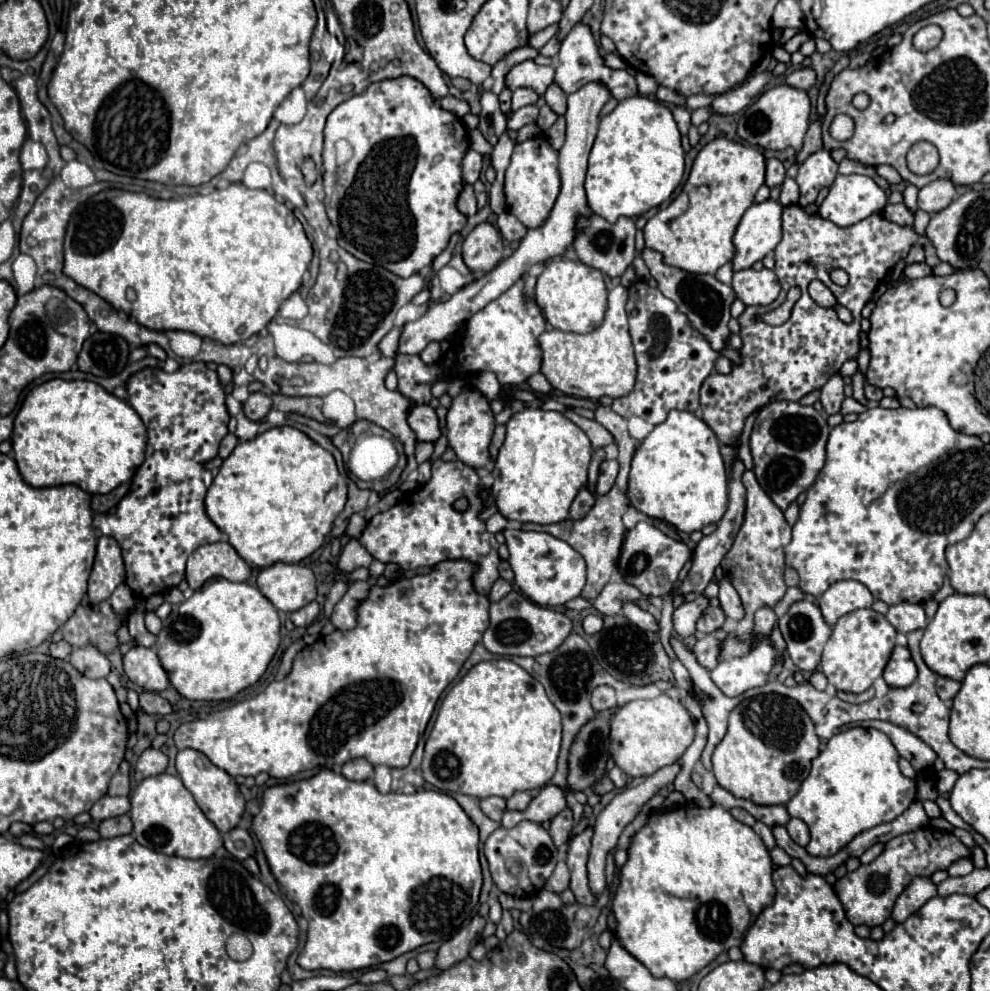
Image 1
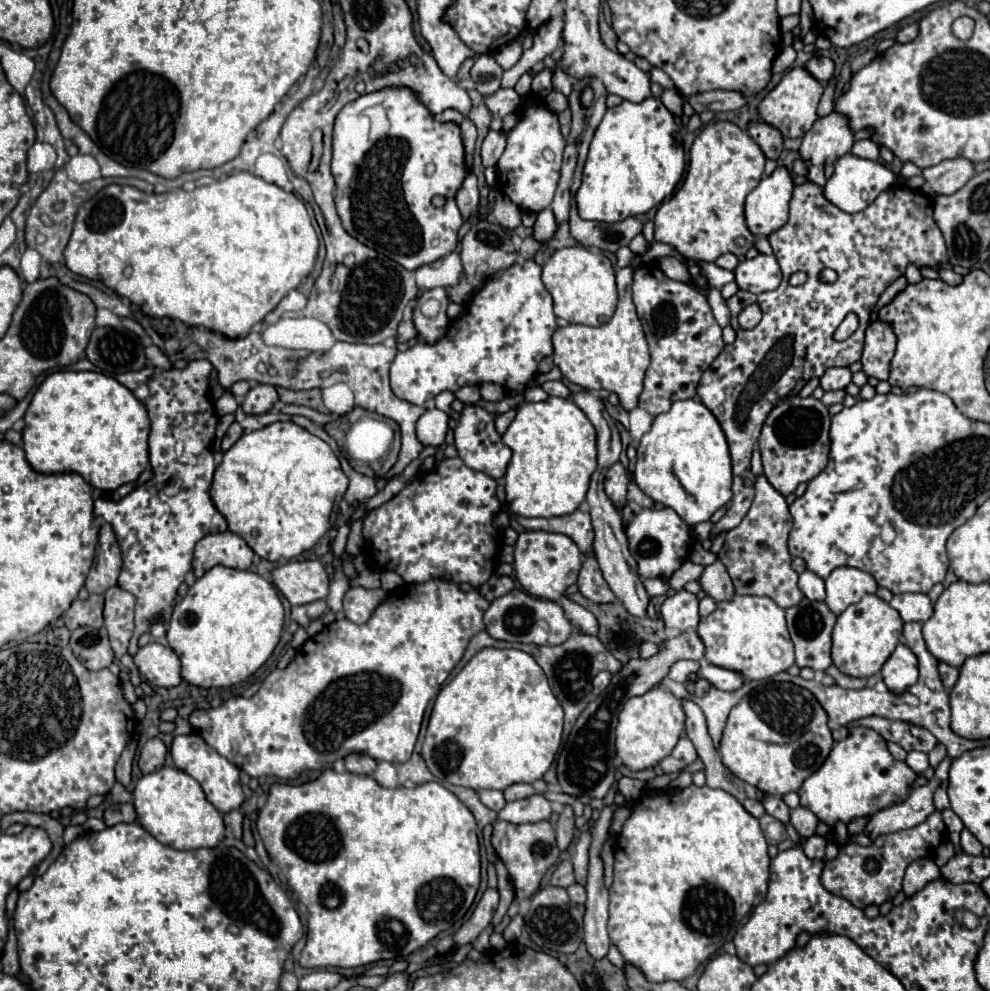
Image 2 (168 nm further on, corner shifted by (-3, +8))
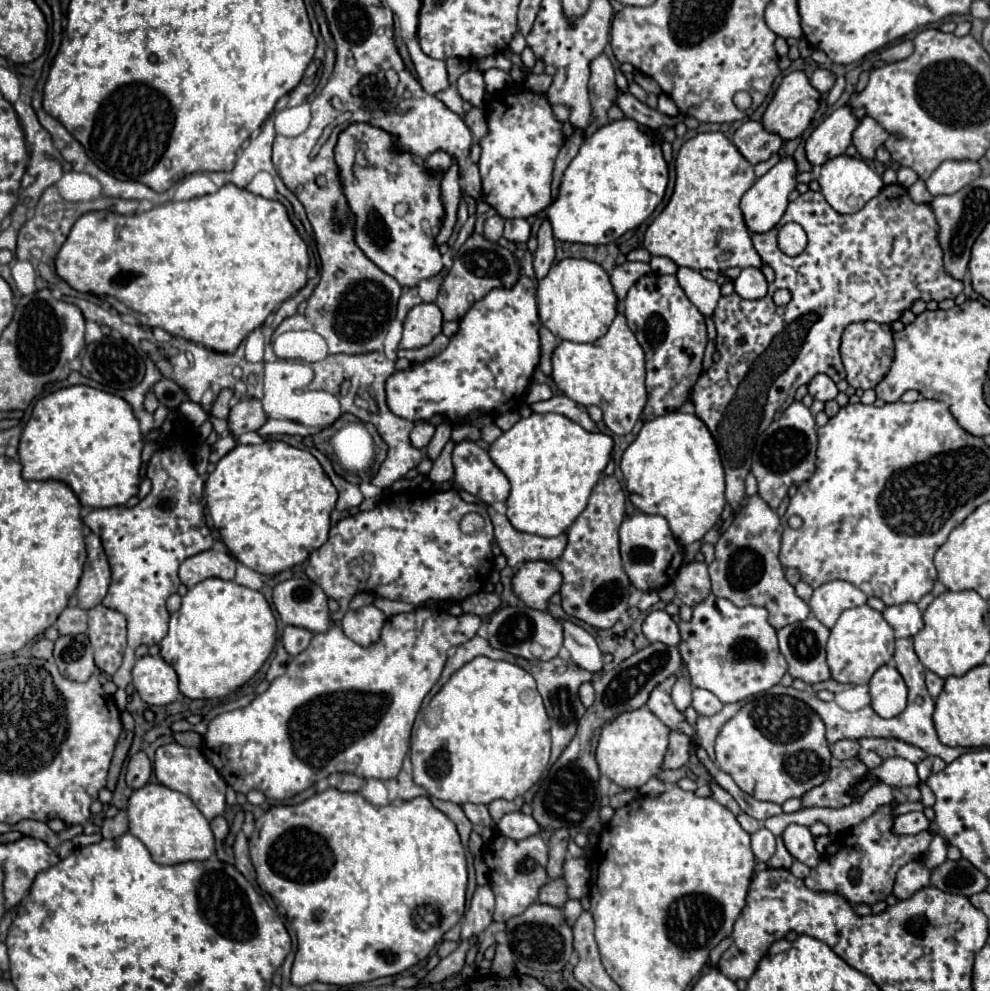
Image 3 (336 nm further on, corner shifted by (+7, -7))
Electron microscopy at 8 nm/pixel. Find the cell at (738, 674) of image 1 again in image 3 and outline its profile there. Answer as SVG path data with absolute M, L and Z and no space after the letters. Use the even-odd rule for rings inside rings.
M694 689L694 691L692 691L692 707L696 709L696 713L698 713L700 717L710 717L710 715L718 713L724 705L722 705L720 699L716 699L716 695L712 695L710 691Z

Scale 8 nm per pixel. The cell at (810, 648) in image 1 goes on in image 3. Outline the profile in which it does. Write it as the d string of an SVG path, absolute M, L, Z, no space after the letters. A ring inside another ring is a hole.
M814 617L778 629L780 653L786 657L788 673L794 679L810 685L830 679L830 667L826 663L828 637L830 629Z

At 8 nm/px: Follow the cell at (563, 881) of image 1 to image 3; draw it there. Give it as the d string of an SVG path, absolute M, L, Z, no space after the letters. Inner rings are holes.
M554 879L554 881L548 881L542 889L540 889L540 903L546 903L546 905L552 905L552 907L558 907L562 909L564 903L568 901L568 895L566 895L566 883L564 879Z

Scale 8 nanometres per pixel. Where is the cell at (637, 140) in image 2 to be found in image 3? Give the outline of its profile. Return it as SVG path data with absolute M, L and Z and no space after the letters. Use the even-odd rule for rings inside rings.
M632 119L600 127L588 137L562 175L558 197L540 213L548 219L556 239L566 243L606 245L644 223L662 201L668 183L668 167L660 143L640 131Z

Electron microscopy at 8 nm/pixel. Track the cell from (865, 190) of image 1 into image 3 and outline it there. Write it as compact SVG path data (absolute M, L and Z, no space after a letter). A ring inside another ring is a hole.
M838 155L838 157L828 159L828 161L822 165L818 183L820 183L822 195L826 197L826 201L828 201L838 213L856 213L856 211L862 209L872 197L876 197L876 195L882 191L882 187L884 187L880 175L878 175L874 169L870 169L864 159L860 159L860 157L850 157L850 155Z

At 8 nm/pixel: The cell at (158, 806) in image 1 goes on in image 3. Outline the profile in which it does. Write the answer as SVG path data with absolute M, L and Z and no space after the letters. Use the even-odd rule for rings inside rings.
M148 783L130 795L126 811L130 833L148 847L152 859L160 865L204 861L215 852L215 838L208 819L184 793L168 789L160 783Z

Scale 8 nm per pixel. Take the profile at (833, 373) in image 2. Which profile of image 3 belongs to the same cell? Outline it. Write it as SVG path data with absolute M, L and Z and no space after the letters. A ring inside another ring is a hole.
M818 373L818 375L808 383L808 393L810 393L814 399L826 403L826 401L830 401L830 399L834 399L834 397L838 395L838 387L836 387L836 383L834 383L828 375Z

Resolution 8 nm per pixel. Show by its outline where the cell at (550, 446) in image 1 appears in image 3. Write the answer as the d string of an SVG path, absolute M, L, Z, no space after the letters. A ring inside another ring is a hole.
M532 413L530 417L520 419L488 449L494 465L512 485L506 501L510 523L522 533L540 537L558 537L568 531L586 509L588 497L610 461L612 447L614 441L610 435L586 431L558 413Z

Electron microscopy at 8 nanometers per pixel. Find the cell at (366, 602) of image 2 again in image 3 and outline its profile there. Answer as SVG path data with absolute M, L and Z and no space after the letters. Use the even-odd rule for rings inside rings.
M366 605L358 611L348 611L344 615L342 631L358 645L368 647L380 639L380 629L384 621L386 621L386 615L378 607Z

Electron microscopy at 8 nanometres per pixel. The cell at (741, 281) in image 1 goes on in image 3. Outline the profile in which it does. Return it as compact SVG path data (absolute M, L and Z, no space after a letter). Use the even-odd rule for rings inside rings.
M746 267L734 279L734 291L744 299L760 299L766 295L766 279L764 273L756 267Z

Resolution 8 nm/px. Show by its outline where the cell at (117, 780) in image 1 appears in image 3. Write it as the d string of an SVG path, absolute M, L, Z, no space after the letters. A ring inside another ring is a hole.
M122 731L120 739L118 739L118 745L116 745L116 751L114 751L114 759L112 759L112 765L110 765L110 773L108 773L108 789L114 791L114 785L116 785L116 779L120 775L120 769L122 769L122 763L128 755L128 749L130 749L130 743L132 743L132 731Z

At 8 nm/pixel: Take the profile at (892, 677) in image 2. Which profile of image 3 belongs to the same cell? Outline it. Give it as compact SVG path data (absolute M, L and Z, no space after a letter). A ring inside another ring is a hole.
M892 665L880 667L872 675L868 687L870 687L870 697L872 697L872 709L880 717L892 719L904 711L906 683L904 683L902 675Z

